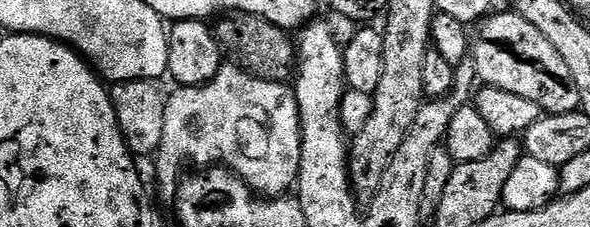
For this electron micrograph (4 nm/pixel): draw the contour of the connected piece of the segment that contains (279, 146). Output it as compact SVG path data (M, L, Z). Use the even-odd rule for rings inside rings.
M233 61L226 62L204 87L177 89L173 96L170 94L165 100L163 141L155 156L157 191L169 201L176 200L185 159L198 163L201 169L220 165L239 176L261 197L281 197L292 192L301 172L301 113L296 90L284 83L257 79Z

